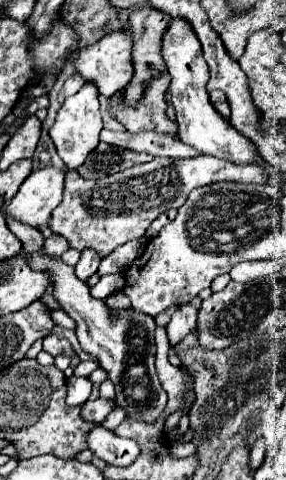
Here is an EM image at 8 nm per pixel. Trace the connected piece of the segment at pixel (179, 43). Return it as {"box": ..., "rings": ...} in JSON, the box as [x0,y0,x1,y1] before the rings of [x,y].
{"box":[162,17,258,163],"rings":[[[178,17],[170,19],[170,25],[162,37],[162,59],[172,77],[168,95],[170,95],[170,103],[176,109],[178,139],[194,149],[202,149],[206,155],[212,155],[212,157],[220,157],[234,163],[254,163],[258,153],[252,147],[252,143],[244,135],[234,131],[234,127],[208,101],[206,83],[210,79],[210,73],[202,57],[200,41],[188,21]]]}

